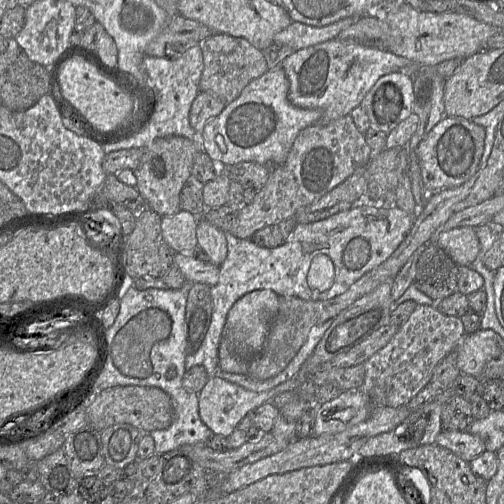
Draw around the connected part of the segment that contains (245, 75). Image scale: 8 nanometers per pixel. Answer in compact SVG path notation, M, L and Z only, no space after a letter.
M213 34L201 41L200 47L203 53L204 69L199 91L212 93L220 98L225 106L234 101L252 80L269 70L263 52L244 38Z

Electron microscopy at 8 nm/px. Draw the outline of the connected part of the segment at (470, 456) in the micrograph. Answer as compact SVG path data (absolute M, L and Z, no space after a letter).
M442 430L435 444L450 450L468 463L486 451L483 441L468 431Z

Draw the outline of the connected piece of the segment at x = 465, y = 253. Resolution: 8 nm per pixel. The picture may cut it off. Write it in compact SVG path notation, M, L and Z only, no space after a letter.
M470 226L443 231L439 236L438 244L460 266L469 267L480 251L475 229Z

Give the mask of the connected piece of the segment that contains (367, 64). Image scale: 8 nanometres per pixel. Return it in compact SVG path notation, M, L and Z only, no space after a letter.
M338 39L329 40L326 42L316 44L314 46L296 50L281 63L281 68L285 71L285 74L289 82L288 99L293 105L297 107L320 110L323 113L324 117L317 124L328 124L345 115L350 115L351 111L362 103L365 95L370 91L370 89L375 85L375 83L378 81L380 77L393 72L403 72L406 73L407 75L413 75L415 72L418 71L420 67L433 67L433 66L425 66L416 62L412 62L403 56L396 55L386 50L380 50L353 41L343 41Z

